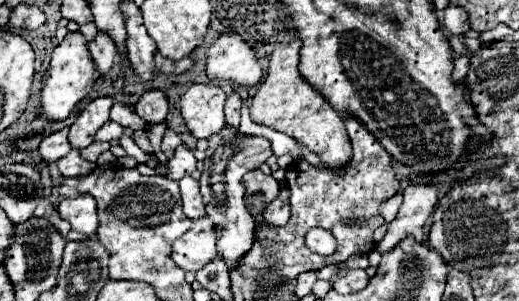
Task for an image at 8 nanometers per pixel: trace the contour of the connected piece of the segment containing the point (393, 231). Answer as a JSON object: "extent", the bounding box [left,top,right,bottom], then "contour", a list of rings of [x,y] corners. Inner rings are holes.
{"extent":[376,185,438,253],"contour":[[[408,185],[408,189],[404,189],[404,203],[396,219],[386,225],[388,231],[384,239],[376,245],[376,251],[388,253],[406,237],[414,237],[416,241],[422,241],[424,225],[428,217],[434,213],[436,203],[438,203],[436,185]]]}

